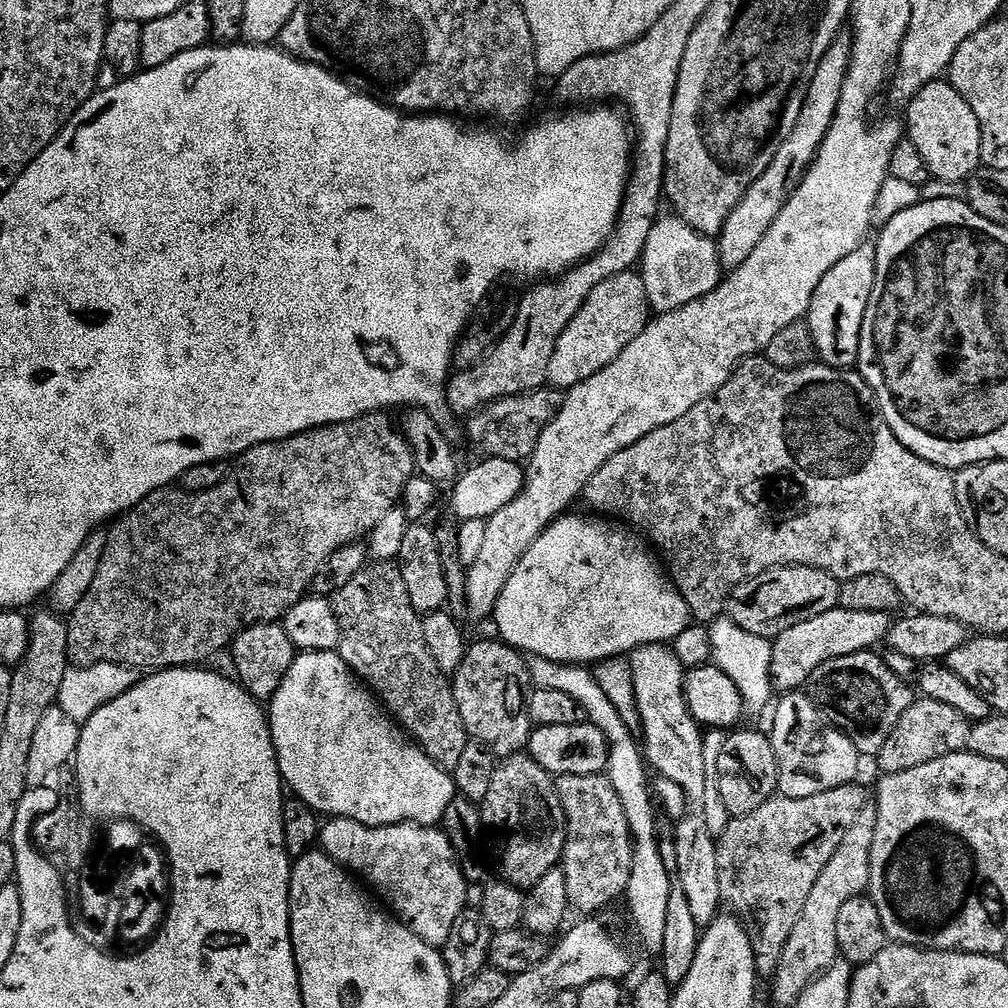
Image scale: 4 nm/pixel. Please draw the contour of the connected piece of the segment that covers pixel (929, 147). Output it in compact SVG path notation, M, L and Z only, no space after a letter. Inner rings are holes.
M933 82L916 93L914 103L916 106L910 112L910 140L929 173L948 184L956 184L967 176L975 177L980 151L984 148L985 129L970 102L951 82Z

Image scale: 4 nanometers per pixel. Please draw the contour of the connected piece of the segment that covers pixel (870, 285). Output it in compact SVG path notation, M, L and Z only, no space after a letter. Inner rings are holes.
M863 246L840 262L821 282L806 323L812 329L819 359L829 368L852 370L857 367L860 343L864 340L864 323L868 320L868 307L873 307L872 291L877 291L876 256Z

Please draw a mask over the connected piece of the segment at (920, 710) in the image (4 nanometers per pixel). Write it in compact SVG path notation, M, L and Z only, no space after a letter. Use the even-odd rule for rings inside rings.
M927 698L917 699L902 716L902 722L898 722L894 734L890 734L886 746L880 751L878 763L881 773L914 770L916 766L934 762L934 758L965 751L971 734L972 724L968 717L954 710L954 706Z

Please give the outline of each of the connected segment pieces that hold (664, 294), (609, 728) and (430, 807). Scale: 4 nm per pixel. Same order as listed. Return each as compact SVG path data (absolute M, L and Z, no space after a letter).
M666 214L656 221L650 230L640 259L640 273L645 282L651 309L663 314L678 309L678 304L685 308L687 305L684 300L694 302L692 296L696 296L700 300L706 294L712 293L724 279L724 263L721 258L721 251L711 237L699 233L679 216L675 214L667 216Z
M533 657L529 661L528 669L531 683L537 689L564 692L564 694L568 694L568 696L580 701L584 709L586 709L589 723L602 730L605 738L608 740L609 753L606 775L617 790L619 798L622 799L622 806L626 809L627 822L630 824L631 828L632 840L635 842L634 865L631 867L630 882L628 883L625 897L626 901L628 900L630 914L636 924L636 928L647 954L654 958L654 960L661 959L664 950L668 902L670 901L671 886L674 878L672 873L666 870L666 865L664 865L664 860L662 860L660 848L661 839L656 824L656 812L658 813L658 808L652 793L650 780L648 784L648 764L643 754L643 749L637 740L635 731L632 731L631 728L626 725L626 722L624 722L618 710L616 710L614 703L610 701L608 695L605 694L600 684L598 684L591 669L583 665L552 663L548 659L538 659L536 657Z
M339 651L297 655L292 669L270 701L270 723L285 785L291 791L293 788L299 800L317 814L353 820L371 828L385 828L391 824L436 826L457 799L455 779L435 764L389 715L372 689L341 658Z

